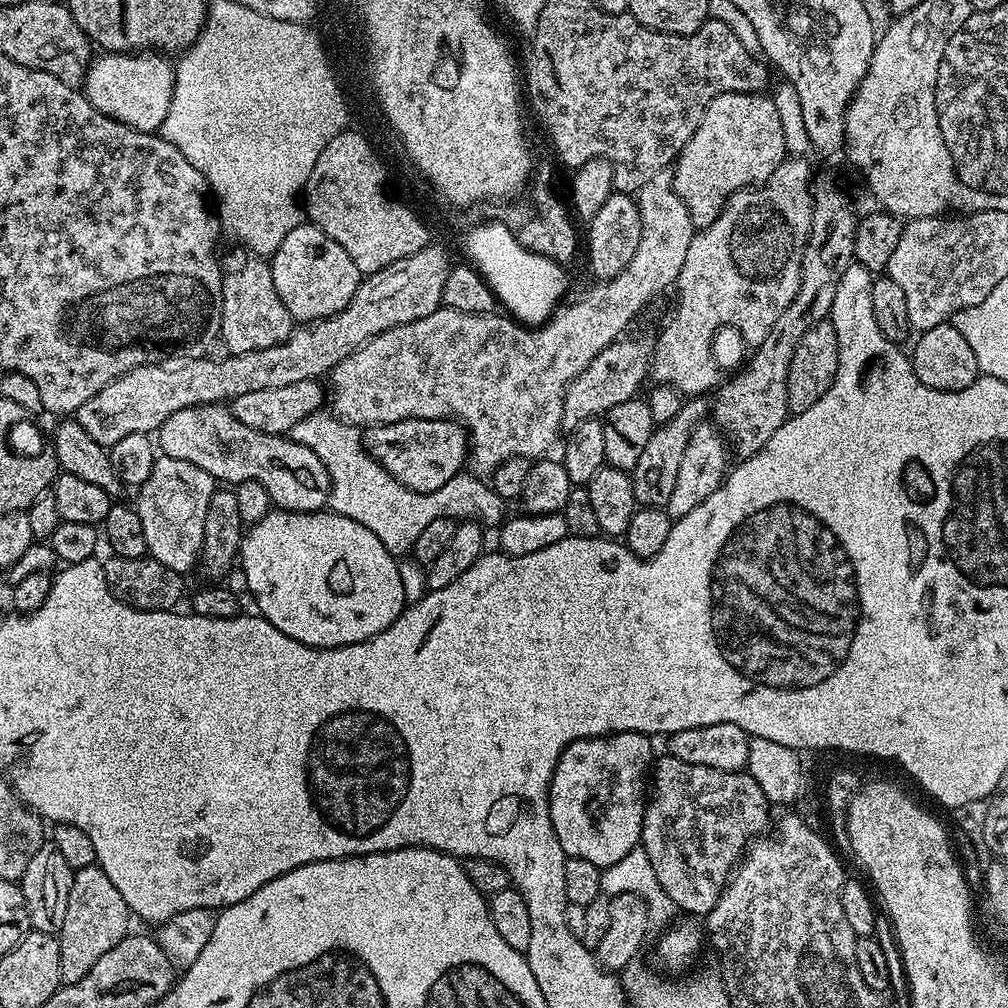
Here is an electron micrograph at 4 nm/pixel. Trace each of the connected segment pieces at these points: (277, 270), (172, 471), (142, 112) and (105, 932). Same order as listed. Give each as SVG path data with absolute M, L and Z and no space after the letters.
M301 222L294 230L290 230L290 234L286 234L286 238L282 238L278 250L272 253L270 263L274 290L278 290L278 298L282 298L282 306L289 308L293 317L296 318L312 315L315 317L317 314L327 313L328 304L333 304L333 309L336 310L343 308L356 293L356 287L362 279L358 266L354 266L354 258L350 258L350 254L346 254L346 250L342 250L342 246L338 242L334 242L334 238L330 238L330 234L326 234L311 222Z
M160 454L152 461L152 468L143 477L140 488L140 501L134 504L136 513L142 518L142 530L146 534L148 556L162 562L162 566L170 566L170 570L188 574L191 568L197 567L202 550L202 530L206 522L206 506L210 506L210 498L218 490L218 482L206 470L194 466L190 462L182 462L182 458L170 458Z
M100 54L88 66L82 91L102 114L139 132L155 133L170 106L174 68L160 54Z
M96 864L77 868L72 873L70 902L66 906L66 918L58 933L60 941L60 982L73 984L87 974L98 963L102 954L114 950L118 942L129 935L130 913L122 894L118 894L114 882Z

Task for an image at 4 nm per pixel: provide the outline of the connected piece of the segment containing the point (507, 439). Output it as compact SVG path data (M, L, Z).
M653 174L647 177L640 186L638 203L640 205L640 217L642 218L642 238L638 242L638 250L634 250L634 258L630 258L628 265L613 280L597 283L595 285L597 288L590 289L577 304L566 305L567 303L565 303L563 306L557 307L554 313L540 324L539 327L532 326L527 328L523 323L517 322L507 315L504 315L504 317L496 316L497 314L459 312L447 306L437 308L434 314L430 314L426 318L418 318L409 324L394 326L390 330L386 330L382 334L378 334L377 336L373 336L372 339L367 340L358 351L346 358L342 358L342 362L338 362L338 366L332 368L330 373L330 379L332 379L332 388L330 384L330 408L332 404L333 409L331 408L331 411L339 419L343 420L345 424L353 426L389 424L390 422L405 420L406 418L459 421L459 423L464 425L468 434L467 467L480 478L491 477L492 471L500 466L506 458L521 456L527 460L535 461L537 458L551 453L548 451L551 450L552 443L556 440L556 435L562 432L562 425L564 423L564 395L568 389L568 381L573 380L578 374L582 374L582 370L586 370L586 366L590 366L590 362L594 362L594 358L598 358L598 354L602 350L606 350L613 342L621 339L629 331L629 329L627 330L628 323L639 314L640 310L654 296L666 288L671 289L675 285L676 279L679 278L680 271L682 270L682 262L686 262L686 250L690 250L690 242L694 235L694 225L690 218L690 210L686 210L686 202L682 202L682 198L674 190L671 175Z

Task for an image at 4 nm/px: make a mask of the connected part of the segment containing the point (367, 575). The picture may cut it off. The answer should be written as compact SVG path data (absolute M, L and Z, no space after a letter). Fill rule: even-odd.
M271 510L267 512L260 521L254 525L251 525L251 527L245 531L244 535L240 537L240 554L238 557L238 566L246 574L246 579L249 583L248 592L250 593L250 596L253 596L253 598L256 599L255 611L259 613L259 615L263 616L264 619L270 621L270 623L272 623L275 628L282 630L282 634L286 634L290 638L294 638L298 642L302 642L311 648L341 648L342 646L357 644L363 640L373 640L373 638L376 637L379 632L385 632L385 630L387 630L387 628L389 628L389 626L391 626L392 623L398 619L401 612L403 612L406 607L406 601L404 599L404 595L402 594L402 578L400 577L400 566L397 557L392 556L390 554L390 550L386 550L386 546L382 546L382 542L378 542L378 537L375 536L371 530L366 530L366 526L362 526L362 522L354 522L354 518L346 518L342 514L338 514L337 512L331 510L321 510L319 512L286 512L283 510Z

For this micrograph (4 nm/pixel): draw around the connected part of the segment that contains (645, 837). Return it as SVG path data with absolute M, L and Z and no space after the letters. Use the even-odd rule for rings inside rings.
M667 754L661 756L661 760L659 757L654 764L654 787L650 792L651 799L647 801L644 810L640 844L646 850L646 858L650 862L650 866L654 866L654 874L658 878L662 890L672 899L673 905L675 905L679 911L681 908L682 911L689 912L692 916L704 918L707 917L710 910L714 910L714 906L718 902L718 898L722 894L722 890L725 884L727 884L729 876L732 875L736 865L740 863L748 845L751 844L753 840L765 835L765 833L769 831L770 820L768 824L768 810L770 810L770 803L763 794L761 787L758 786L758 783L756 783L754 778L750 776L747 771L723 772L722 770L714 770L710 766L694 766L690 762L682 762L678 758Z

